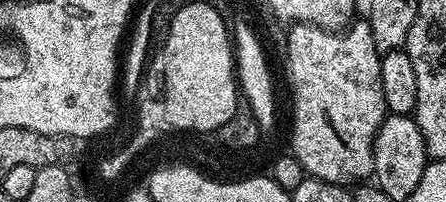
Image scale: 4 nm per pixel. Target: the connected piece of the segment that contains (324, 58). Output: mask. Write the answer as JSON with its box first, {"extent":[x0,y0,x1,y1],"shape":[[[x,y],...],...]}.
{"extent":[286,21,389,185],"shape":[[[355,21],[342,29],[318,27],[312,23],[296,23],[287,35],[286,82],[293,85],[297,127],[293,129],[294,146],[290,154],[299,151],[297,161],[308,176],[330,183],[359,185],[372,178],[373,149],[379,126],[389,112],[385,105],[385,92],[381,89],[381,56],[373,45],[373,29],[366,21]]]}

